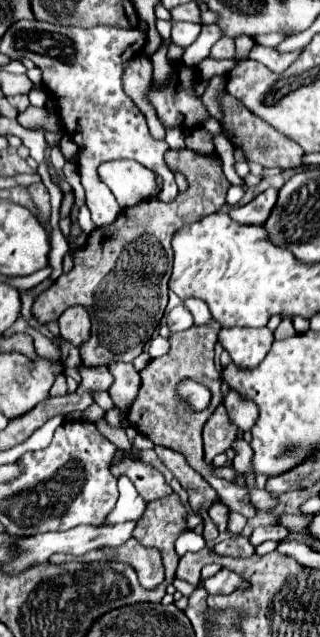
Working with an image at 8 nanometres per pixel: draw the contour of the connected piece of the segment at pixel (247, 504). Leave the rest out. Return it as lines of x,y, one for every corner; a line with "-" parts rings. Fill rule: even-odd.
211,318
207,324
201,324
201,326
193,324
191,328
183,330
183,332
171,334
169,354
151,360
147,364
147,368
141,370
141,382
143,384
141,384
139,396
135,398
135,402
129,408
129,422
139,434
151,438
153,444
159,444
159,446
171,448
175,452
181,452
185,456
185,460
189,462
189,466
195,472
199,472
217,490
217,496
221,498
221,502
229,510
239,512
245,518
253,518
257,514
257,510
249,500
247,488
245,486
235,486
235,484
215,476
215,466
203,458
201,428
223,400
221,374
215,370
215,364
213,364
213,348
217,344
219,328
221,328
219,322
-
181,378
197,378
199,382
205,382
205,386
209,386
209,390
213,392
213,402
211,402
209,410
203,410
201,414
189,414
189,410
185,410
185,406
169,406
169,402
173,402
173,386
177,386
177,382

